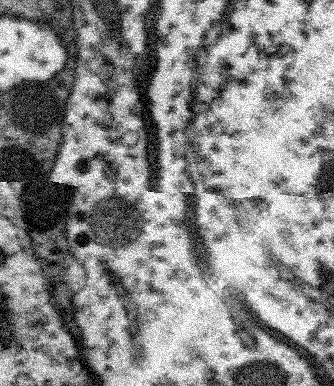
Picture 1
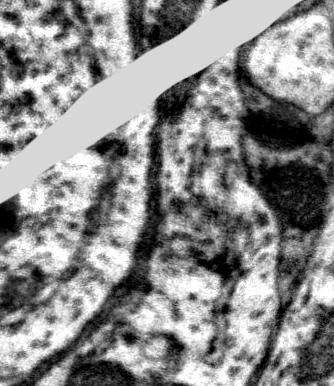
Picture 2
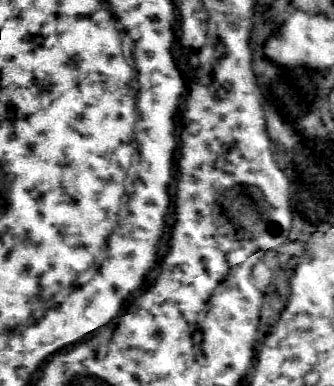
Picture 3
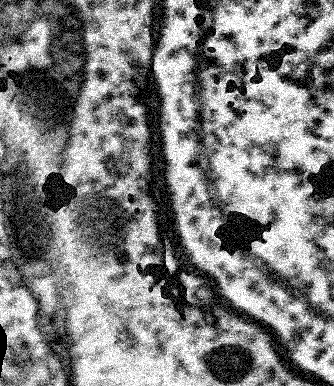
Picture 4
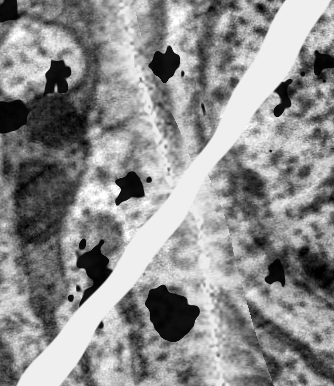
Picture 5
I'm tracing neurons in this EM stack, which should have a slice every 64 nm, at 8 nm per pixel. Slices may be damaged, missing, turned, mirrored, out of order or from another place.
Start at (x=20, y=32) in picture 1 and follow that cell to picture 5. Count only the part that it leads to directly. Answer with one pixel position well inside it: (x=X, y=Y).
(x=35, y=59)

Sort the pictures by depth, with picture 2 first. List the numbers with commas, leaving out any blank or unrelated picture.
2, 5, 1, 3, 4

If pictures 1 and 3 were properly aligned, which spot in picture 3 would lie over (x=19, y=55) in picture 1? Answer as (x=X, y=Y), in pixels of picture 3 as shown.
(x=302, y=45)

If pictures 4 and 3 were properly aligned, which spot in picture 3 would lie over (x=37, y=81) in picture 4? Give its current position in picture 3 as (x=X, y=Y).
(x=301, y=69)

